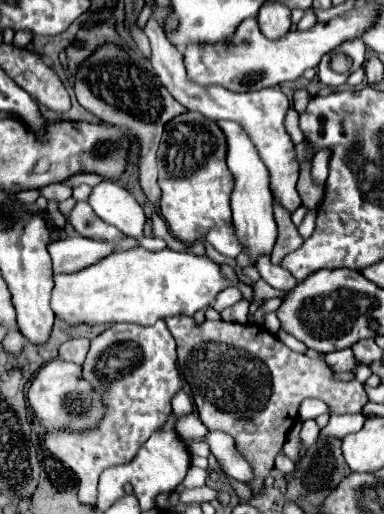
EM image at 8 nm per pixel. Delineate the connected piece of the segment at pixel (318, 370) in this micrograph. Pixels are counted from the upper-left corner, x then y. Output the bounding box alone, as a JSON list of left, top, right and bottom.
[166,316,368,494]

